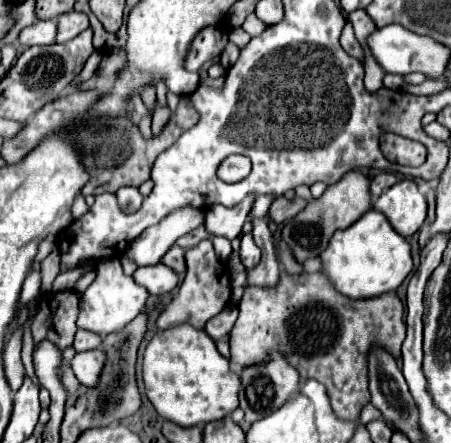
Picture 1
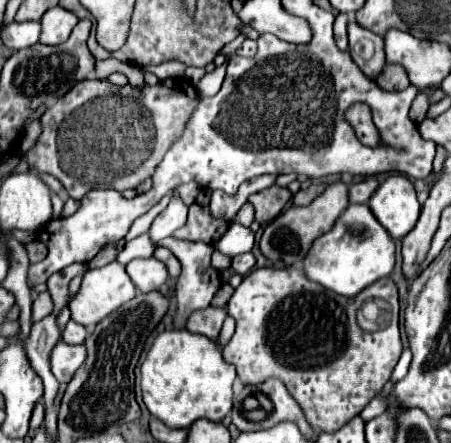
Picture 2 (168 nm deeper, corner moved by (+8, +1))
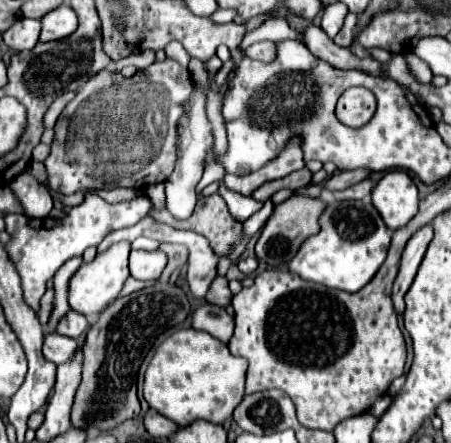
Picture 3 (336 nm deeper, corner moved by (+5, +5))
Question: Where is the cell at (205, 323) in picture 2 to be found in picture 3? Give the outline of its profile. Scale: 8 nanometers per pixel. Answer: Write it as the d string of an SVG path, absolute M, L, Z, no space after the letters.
M203 305L193 311L193 329L203 329L215 339L227 343L233 335L233 317L223 307Z

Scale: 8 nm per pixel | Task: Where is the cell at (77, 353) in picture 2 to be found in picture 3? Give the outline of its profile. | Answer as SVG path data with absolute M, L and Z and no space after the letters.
M45 333L43 339L45 339L43 341L43 355L45 355L45 359L53 361L55 365L69 361L73 357L73 353L77 351L77 341L67 339L59 333Z

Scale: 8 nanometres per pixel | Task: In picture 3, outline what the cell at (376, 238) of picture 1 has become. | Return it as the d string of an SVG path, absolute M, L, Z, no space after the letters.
M331 201L319 217L319 225L321 231L309 237L289 261L289 273L331 289L357 293L385 261L391 231L371 201Z

